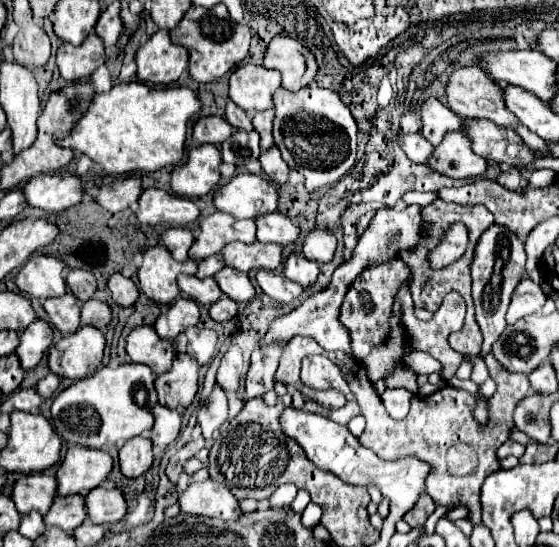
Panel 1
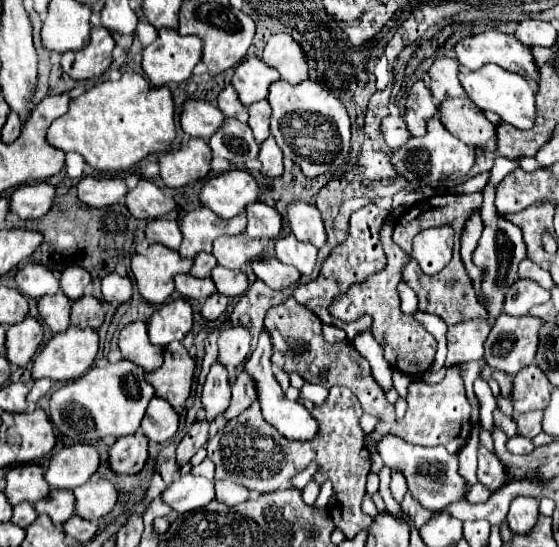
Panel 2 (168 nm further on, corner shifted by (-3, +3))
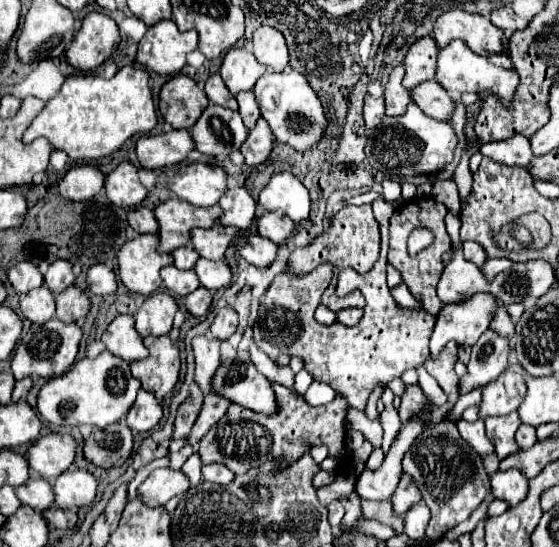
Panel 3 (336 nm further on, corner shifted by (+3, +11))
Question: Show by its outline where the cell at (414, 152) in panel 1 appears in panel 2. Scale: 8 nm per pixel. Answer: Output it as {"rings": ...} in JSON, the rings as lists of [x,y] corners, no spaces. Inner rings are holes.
{"rings":[[[387,115],[381,123],[381,131],[385,137],[385,143],[393,149],[397,149],[399,145],[403,145],[403,141],[407,141],[411,135],[407,133],[407,125],[403,125],[403,117],[393,117]]]}

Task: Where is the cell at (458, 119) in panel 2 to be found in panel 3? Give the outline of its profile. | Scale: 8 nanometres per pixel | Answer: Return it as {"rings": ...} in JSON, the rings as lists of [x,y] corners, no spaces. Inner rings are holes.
{"rings":[[[427,81],[417,85],[413,91],[413,101],[433,119],[437,121],[449,121],[451,115],[455,113],[455,101],[437,85],[437,81]]]}

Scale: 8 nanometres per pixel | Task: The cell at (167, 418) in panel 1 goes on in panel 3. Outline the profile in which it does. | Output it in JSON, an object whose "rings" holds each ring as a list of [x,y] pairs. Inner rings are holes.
{"rings":[[[141,389],[135,405],[131,407],[131,411],[127,415],[127,425],[133,431],[147,433],[147,431],[155,429],[161,423],[161,419],[163,419],[163,407],[159,405],[159,401],[153,397],[153,393]]]}

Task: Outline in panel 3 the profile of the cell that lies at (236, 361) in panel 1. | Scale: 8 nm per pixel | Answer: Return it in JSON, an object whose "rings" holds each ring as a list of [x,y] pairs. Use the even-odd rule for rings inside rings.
{"rings":[[[223,307],[223,309],[217,313],[217,317],[215,317],[213,325],[211,325],[211,335],[213,335],[215,339],[219,339],[219,341],[225,341],[225,339],[229,339],[235,331],[237,331],[237,313],[235,313],[235,309],[231,309],[231,307]]]}

